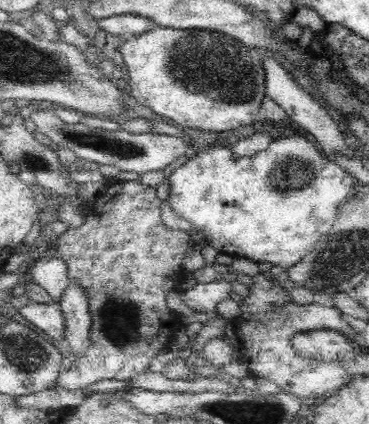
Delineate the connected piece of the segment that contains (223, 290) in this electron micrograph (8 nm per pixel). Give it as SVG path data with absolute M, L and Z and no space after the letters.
M227 281L196 283L192 288L182 291L182 300L196 313L214 312L217 304L230 299L232 285Z

